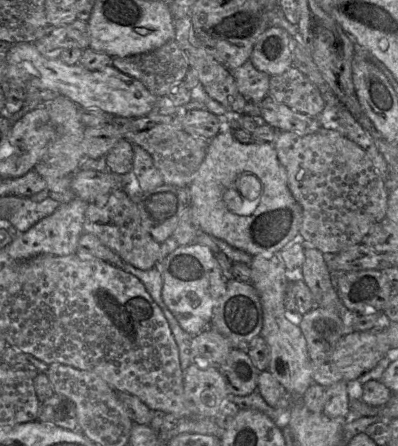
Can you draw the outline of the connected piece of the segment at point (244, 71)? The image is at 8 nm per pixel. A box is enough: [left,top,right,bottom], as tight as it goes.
[230,60,270,104]

